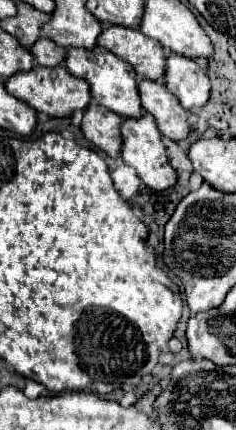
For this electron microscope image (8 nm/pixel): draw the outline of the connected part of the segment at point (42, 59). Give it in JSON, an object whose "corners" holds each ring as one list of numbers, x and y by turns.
{"corners":[[41,37,33,47,31,47,31,53,35,57,35,63,41,65,41,67,57,67,65,61,65,55,67,55,67,49,55,45,53,41]]}

